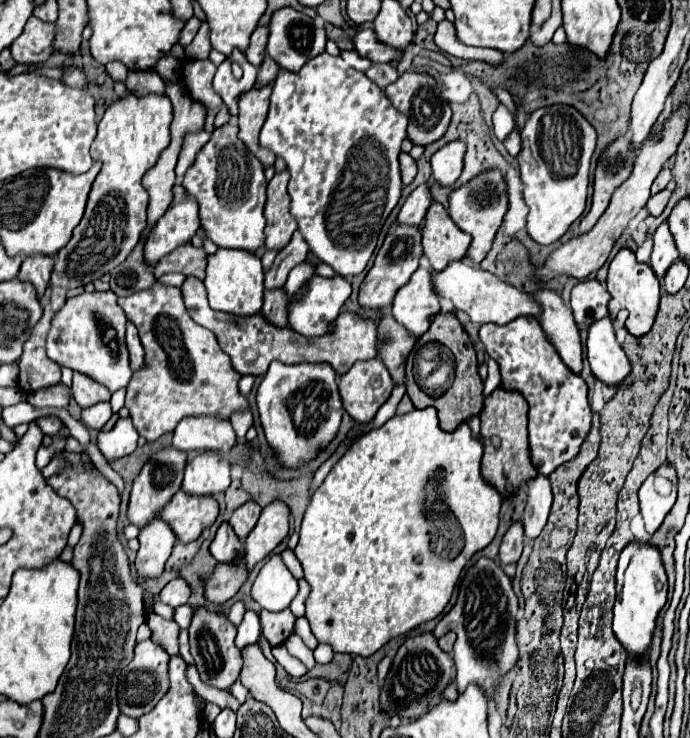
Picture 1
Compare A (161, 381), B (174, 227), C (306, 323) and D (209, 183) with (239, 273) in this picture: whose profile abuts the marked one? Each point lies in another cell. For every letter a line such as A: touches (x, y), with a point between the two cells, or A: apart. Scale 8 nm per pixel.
A: apart
B: apart
C: apart
D: touches (240, 250)

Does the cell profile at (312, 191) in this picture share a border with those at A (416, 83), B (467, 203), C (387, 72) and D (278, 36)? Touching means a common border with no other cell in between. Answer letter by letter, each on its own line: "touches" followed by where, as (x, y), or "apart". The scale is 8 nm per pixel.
A: touches (399, 111)
B: apart
C: touches (373, 82)
D: touches (302, 65)

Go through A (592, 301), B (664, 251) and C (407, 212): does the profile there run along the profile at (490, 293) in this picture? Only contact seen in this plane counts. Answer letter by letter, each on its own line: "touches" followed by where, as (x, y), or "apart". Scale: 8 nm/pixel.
A: apart
B: apart
C: apart

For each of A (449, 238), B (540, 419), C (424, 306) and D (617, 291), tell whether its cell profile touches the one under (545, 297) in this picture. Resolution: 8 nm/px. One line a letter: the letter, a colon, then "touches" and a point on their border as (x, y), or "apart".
A: apart
B: touches (555, 348)
C: apart
D: apart

